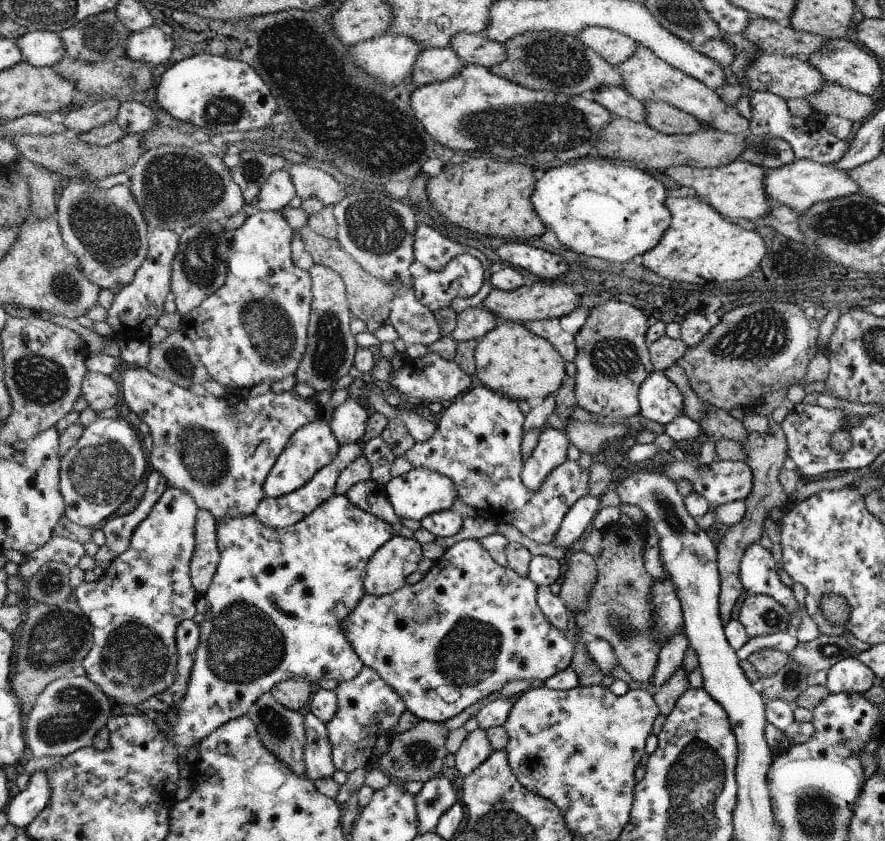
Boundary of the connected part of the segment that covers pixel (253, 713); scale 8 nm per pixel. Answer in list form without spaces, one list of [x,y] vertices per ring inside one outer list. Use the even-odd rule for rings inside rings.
[[[268,691],[264,693],[251,709],[247,712],[248,718],[258,727],[261,741],[283,763],[286,763],[297,775],[307,777],[305,774],[305,762],[303,757],[303,745],[305,744],[305,718],[303,713],[293,711],[281,705]]]

